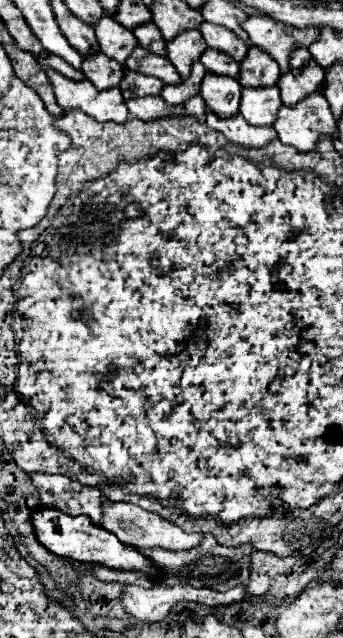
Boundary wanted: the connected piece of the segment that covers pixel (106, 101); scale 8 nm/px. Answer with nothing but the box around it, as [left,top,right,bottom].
[45,68,127,122]

